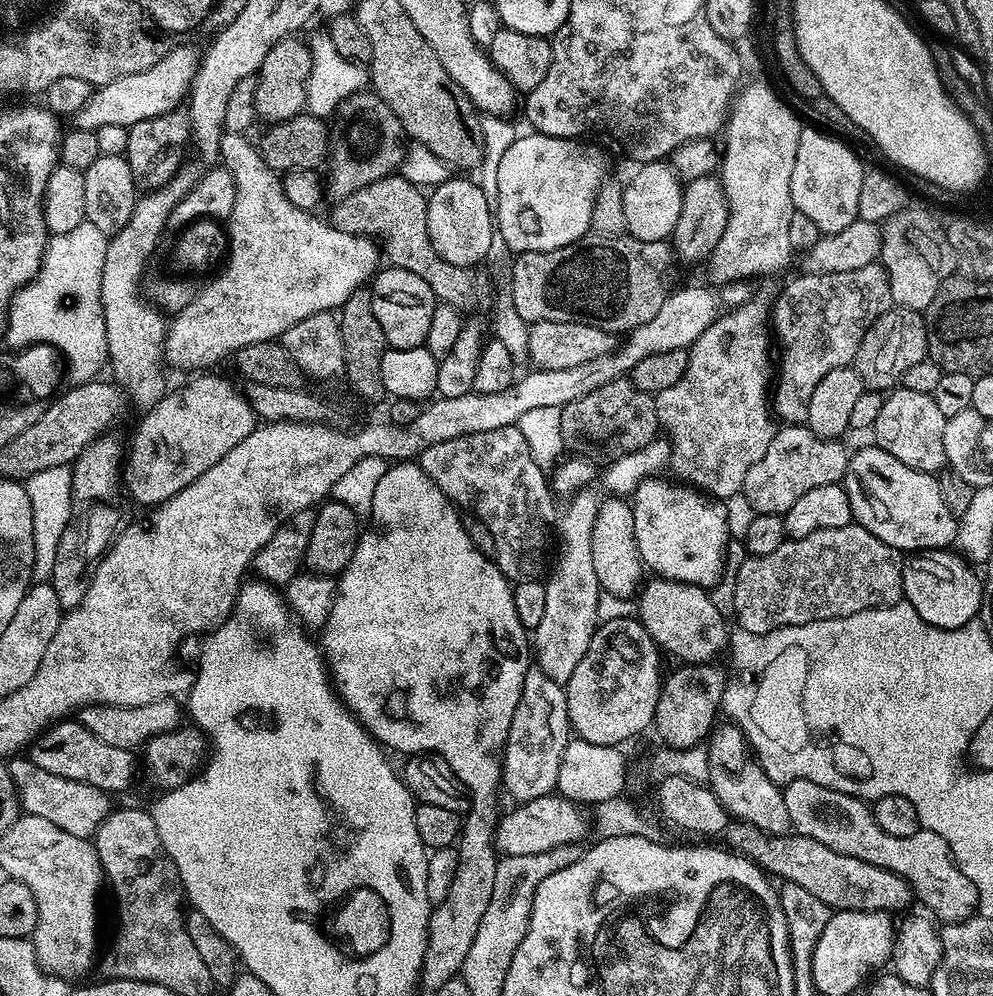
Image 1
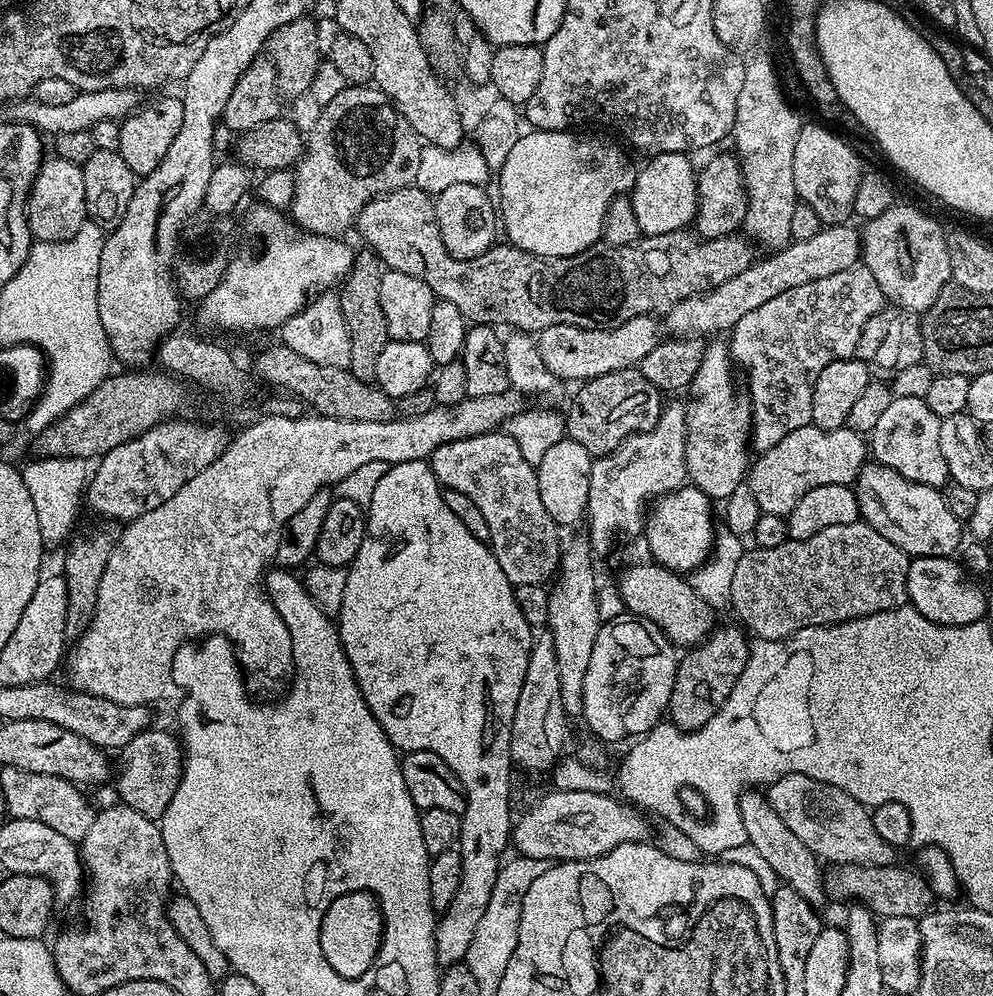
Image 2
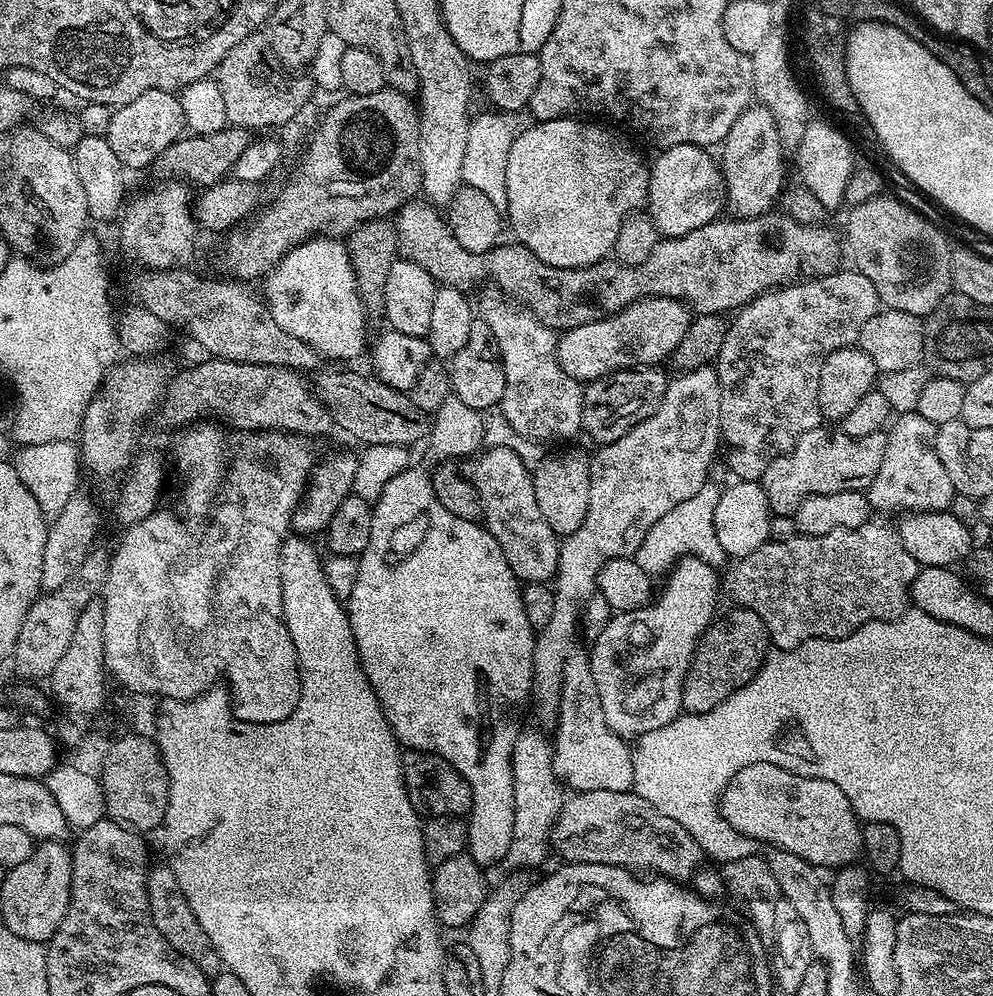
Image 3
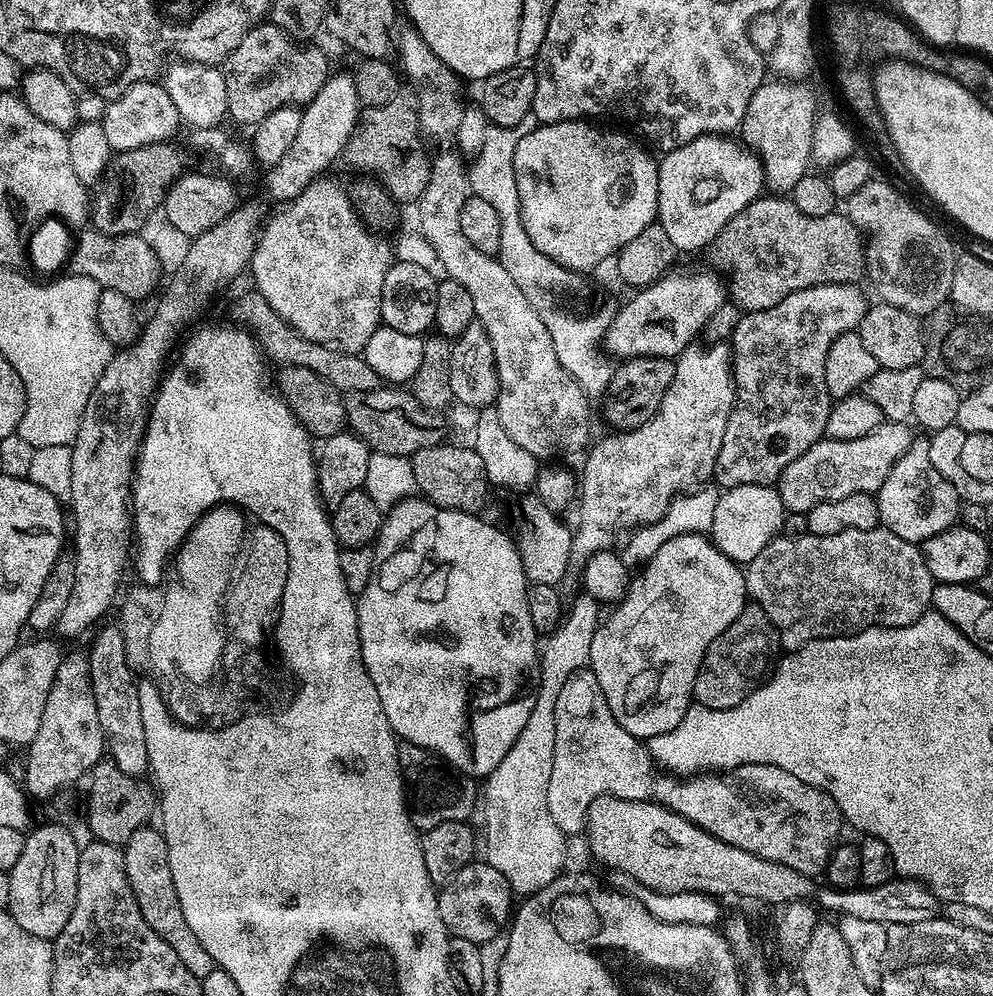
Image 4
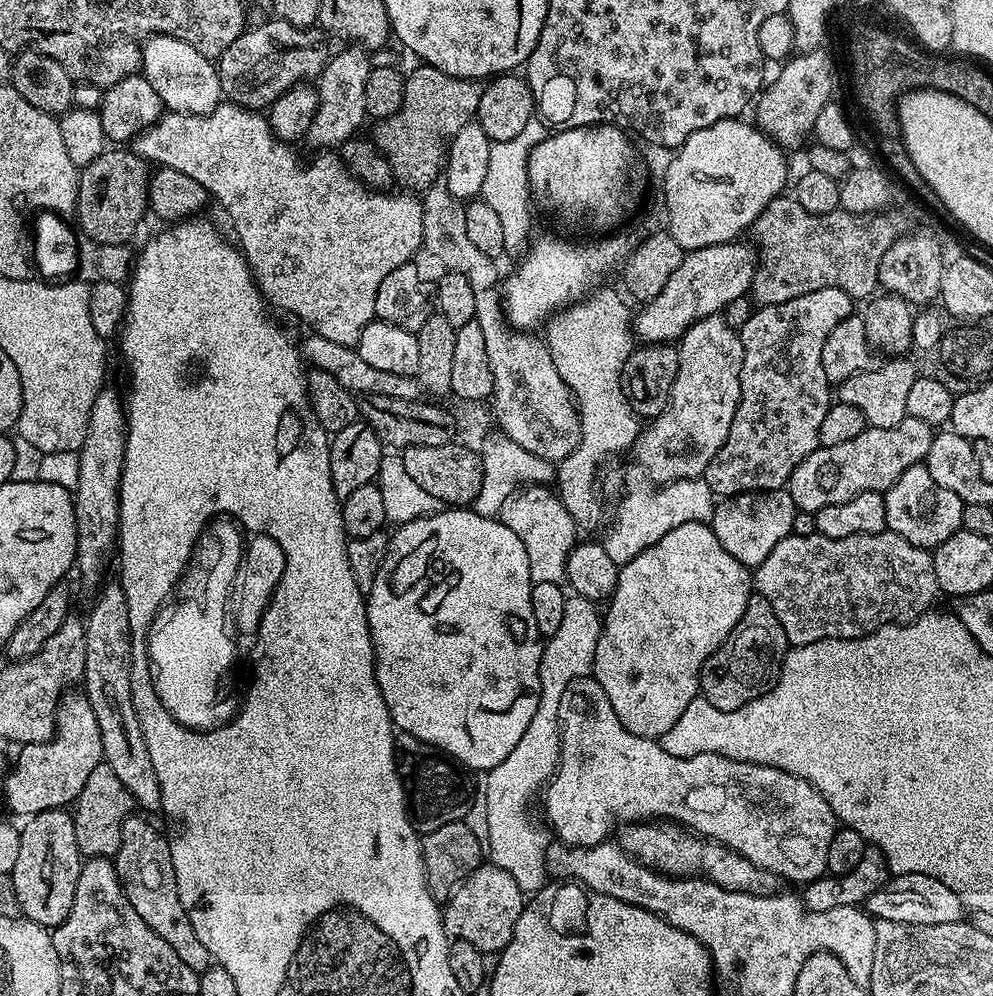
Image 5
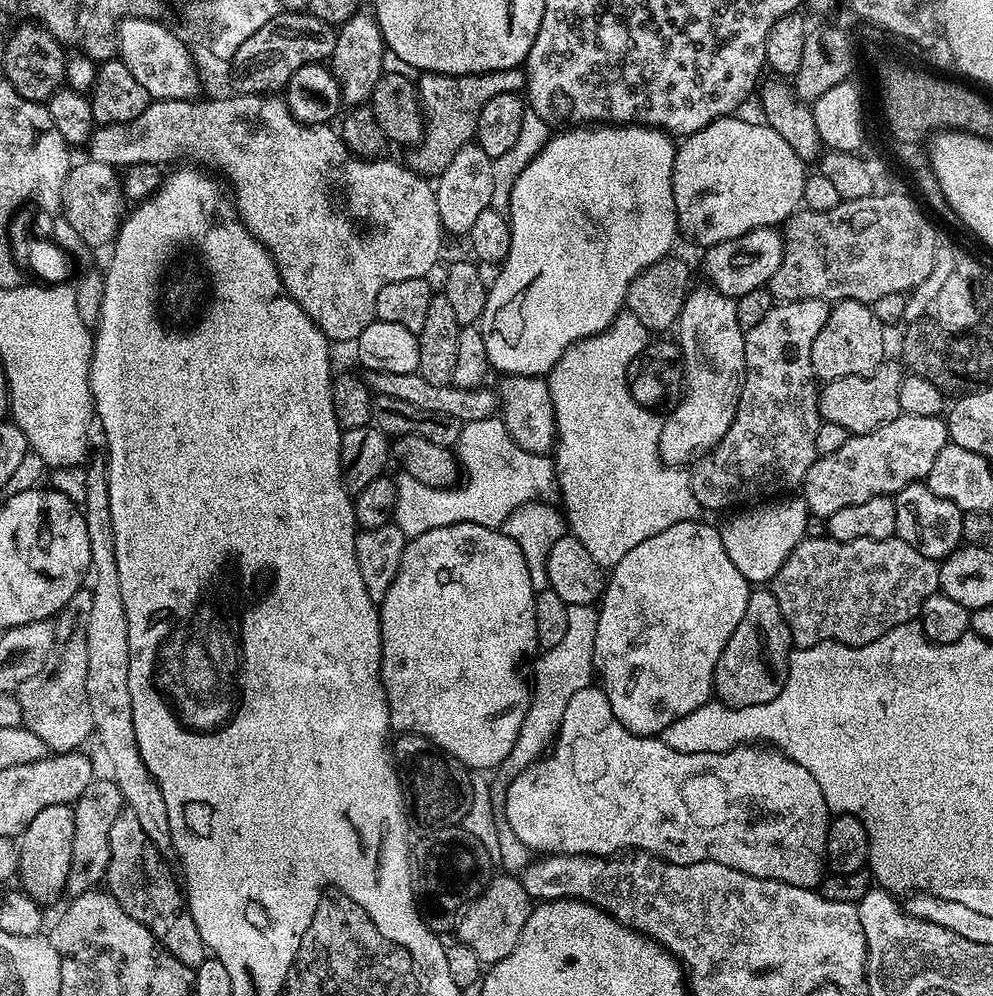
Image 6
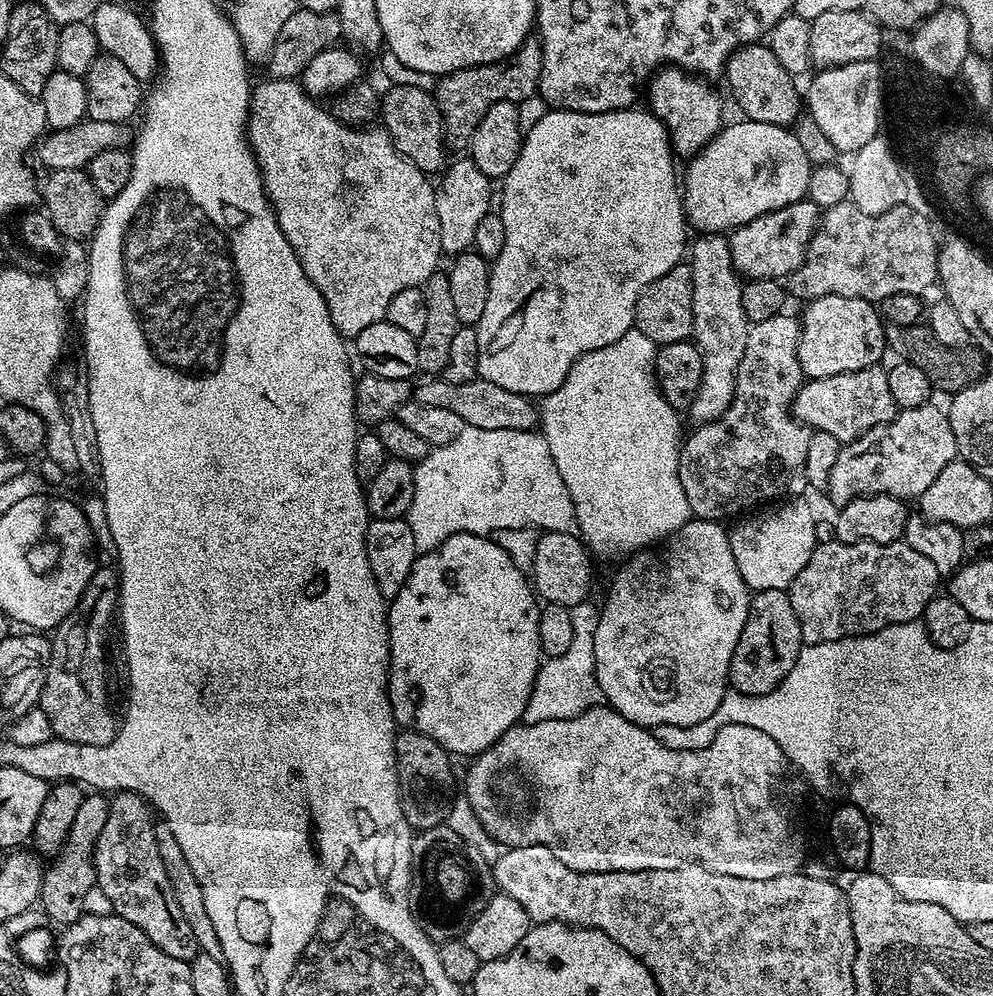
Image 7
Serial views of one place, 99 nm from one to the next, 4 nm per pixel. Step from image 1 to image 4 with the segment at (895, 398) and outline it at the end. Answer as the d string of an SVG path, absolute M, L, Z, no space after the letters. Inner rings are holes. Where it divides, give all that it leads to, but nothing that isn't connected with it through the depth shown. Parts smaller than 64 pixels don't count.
M924 438L913 439L898 462L894 462L894 468L886 474L886 482L882 482L875 498L881 525L898 534L898 538L917 546L934 538L934 534L942 534L960 519L962 501L958 490L934 470L930 462L930 446Z

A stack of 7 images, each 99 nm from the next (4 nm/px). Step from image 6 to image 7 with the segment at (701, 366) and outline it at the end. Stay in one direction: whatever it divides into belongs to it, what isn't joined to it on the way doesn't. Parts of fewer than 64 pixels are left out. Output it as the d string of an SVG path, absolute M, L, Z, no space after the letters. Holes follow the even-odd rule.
M700 234L690 244L694 286L692 336L697 350L702 354L702 382L690 409L690 415L696 419L697 425L719 420L732 404L738 366L742 362L742 350L746 350L750 327L746 310L742 310L744 284L740 273L732 265L728 242L729 237L724 234Z

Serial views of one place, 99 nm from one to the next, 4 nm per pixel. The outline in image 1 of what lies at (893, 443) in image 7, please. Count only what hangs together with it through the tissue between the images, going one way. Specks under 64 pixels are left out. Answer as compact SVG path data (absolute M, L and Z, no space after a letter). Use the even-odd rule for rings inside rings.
M784 426L773 431L770 446L766 446L766 454L750 466L746 473L746 482L742 496L748 499L753 513L762 516L783 516L802 494L815 490L818 486L838 484L844 479L844 471L848 469L849 449L844 449L836 440L818 438L806 426Z

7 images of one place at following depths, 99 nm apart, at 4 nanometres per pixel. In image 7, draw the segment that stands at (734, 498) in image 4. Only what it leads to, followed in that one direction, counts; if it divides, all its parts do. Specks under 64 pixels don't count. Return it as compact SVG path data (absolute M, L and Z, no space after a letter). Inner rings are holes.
M788 498L755 514L745 515L736 522L741 524L731 525L728 534L730 550L734 554L734 562L738 562L738 574L742 574L744 584L752 592L791 588L794 578L798 578L806 562L810 562L810 554L817 545L818 516L812 513L806 501L804 498Z

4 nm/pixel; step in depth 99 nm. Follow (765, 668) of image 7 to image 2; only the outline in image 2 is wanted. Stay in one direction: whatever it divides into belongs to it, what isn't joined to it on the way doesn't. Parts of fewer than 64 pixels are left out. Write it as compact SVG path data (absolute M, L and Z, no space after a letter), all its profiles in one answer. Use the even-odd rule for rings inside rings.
M717 627L712 635L707 636L695 648L687 649L679 657L674 690L670 690L666 716L683 732L697 732L702 726L706 726L706 722L710 722L710 718L714 718L714 714L718 714L722 702L730 698L730 690L734 690L734 682L738 682L746 666L750 640L743 627L735 627Z

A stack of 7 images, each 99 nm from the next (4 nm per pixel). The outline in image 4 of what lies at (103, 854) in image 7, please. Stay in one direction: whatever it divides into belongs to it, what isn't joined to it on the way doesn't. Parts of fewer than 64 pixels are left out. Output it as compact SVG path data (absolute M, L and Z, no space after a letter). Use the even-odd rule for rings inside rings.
M145 826L134 830L130 838L122 845L126 878L134 890L134 898L138 902L138 910L142 910L142 918L146 918L150 930L178 954L178 962L190 970L201 980L210 974L213 962L206 946L194 938L194 930L190 930L186 922L186 914L182 914L182 902L178 902L178 890L174 890L174 874L170 874L170 858L166 850L166 838L159 827Z

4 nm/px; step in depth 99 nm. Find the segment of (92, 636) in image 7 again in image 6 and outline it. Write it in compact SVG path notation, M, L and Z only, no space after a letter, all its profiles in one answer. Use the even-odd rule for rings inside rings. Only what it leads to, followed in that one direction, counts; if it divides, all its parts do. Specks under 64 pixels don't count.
M81 586L70 598L67 608L55 617L56 645L44 664L44 669L34 674L18 689L18 699L24 715L23 727L42 738L53 753L74 752L83 749L84 743L94 736L94 714L88 697L88 656L86 655L86 622L90 622L92 589Z

